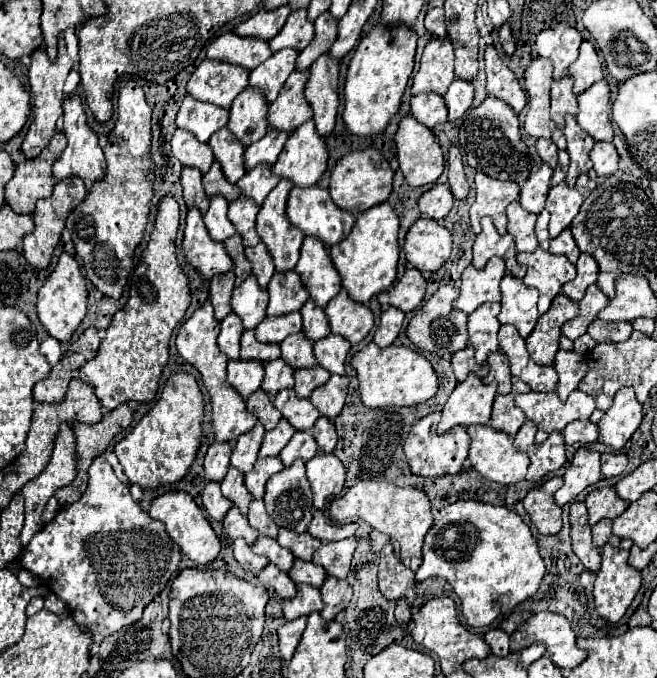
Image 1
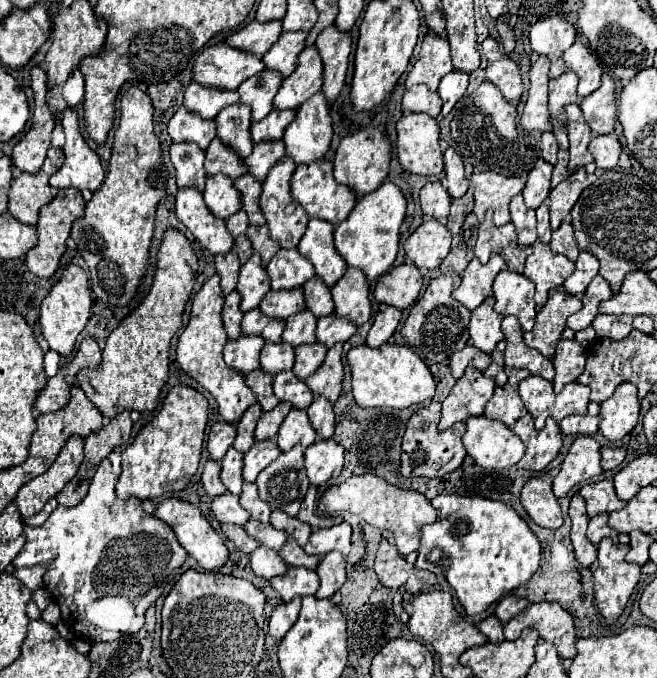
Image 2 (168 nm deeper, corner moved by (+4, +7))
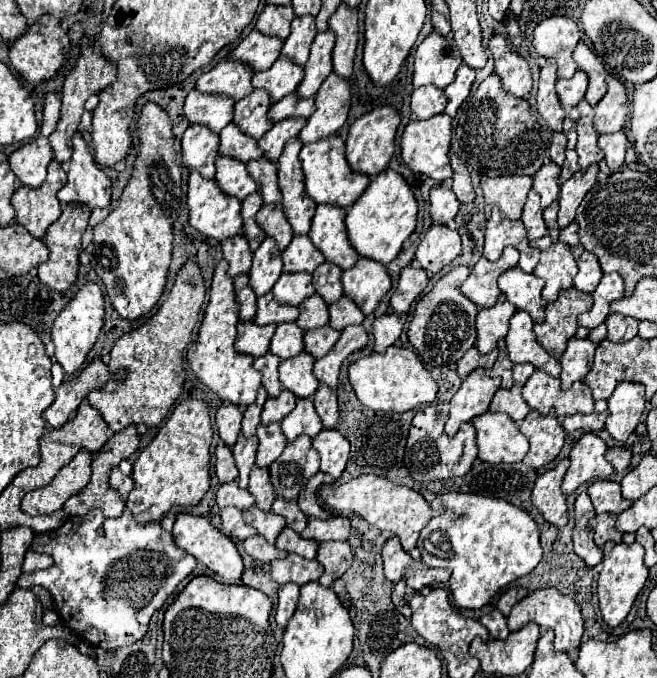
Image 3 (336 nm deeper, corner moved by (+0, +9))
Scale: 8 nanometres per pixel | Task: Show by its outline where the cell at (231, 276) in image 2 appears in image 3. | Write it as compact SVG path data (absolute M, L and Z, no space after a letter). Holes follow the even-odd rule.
M243 234L223 240L221 248L223 248L225 260L229 262L229 276L239 276L251 270L253 252L249 250L249 242L247 238L243 238Z

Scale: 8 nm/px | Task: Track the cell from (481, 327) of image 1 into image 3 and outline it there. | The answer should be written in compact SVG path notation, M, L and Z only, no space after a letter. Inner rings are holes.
M499 296L497 304L491 308L481 308L477 314L477 348L481 354L489 354L497 348L497 342L507 336L509 318L515 314L515 306Z

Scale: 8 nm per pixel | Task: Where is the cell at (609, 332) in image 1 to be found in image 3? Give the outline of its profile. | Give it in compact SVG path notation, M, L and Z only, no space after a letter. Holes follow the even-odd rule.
M609 314L605 320L607 330L609 330L609 340L613 342L627 342L637 336L637 320L623 316L623 314Z

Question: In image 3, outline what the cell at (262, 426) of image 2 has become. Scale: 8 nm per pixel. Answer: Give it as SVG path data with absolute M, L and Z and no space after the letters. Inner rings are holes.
M281 390L279 398L267 398L261 412L261 424L281 422L295 408L295 402L297 402L297 396L291 394L289 390Z

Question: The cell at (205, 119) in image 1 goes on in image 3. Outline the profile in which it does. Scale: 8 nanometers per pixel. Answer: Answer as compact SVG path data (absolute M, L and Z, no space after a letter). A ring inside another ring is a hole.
M225 58L215 68L199 76L197 90L205 94L227 94L233 100L241 100L253 92L253 76L255 70L251 70L251 66L243 66L243 62L231 62L231 58Z

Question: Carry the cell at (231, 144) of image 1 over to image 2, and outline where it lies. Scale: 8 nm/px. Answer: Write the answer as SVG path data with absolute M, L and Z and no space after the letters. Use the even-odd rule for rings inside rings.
M239 102L227 106L219 112L219 116L215 116L215 124L217 124L217 138L225 146L231 146L231 150L235 150L241 160L245 160L253 150L249 134L251 108Z

